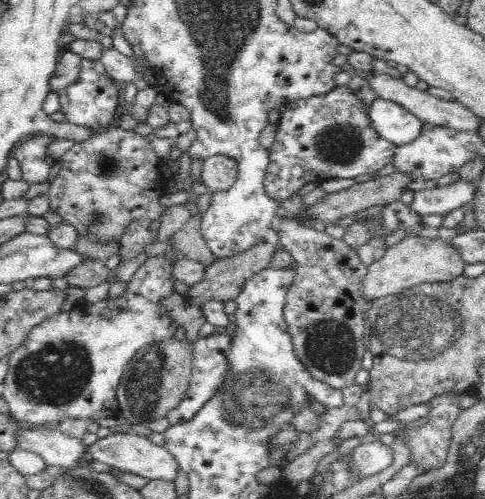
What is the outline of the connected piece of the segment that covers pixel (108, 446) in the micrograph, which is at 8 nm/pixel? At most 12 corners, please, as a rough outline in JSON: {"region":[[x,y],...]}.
{"region":[[114,430],[89,460],[149,480],[175,481],[175,456],[147,436]]}

